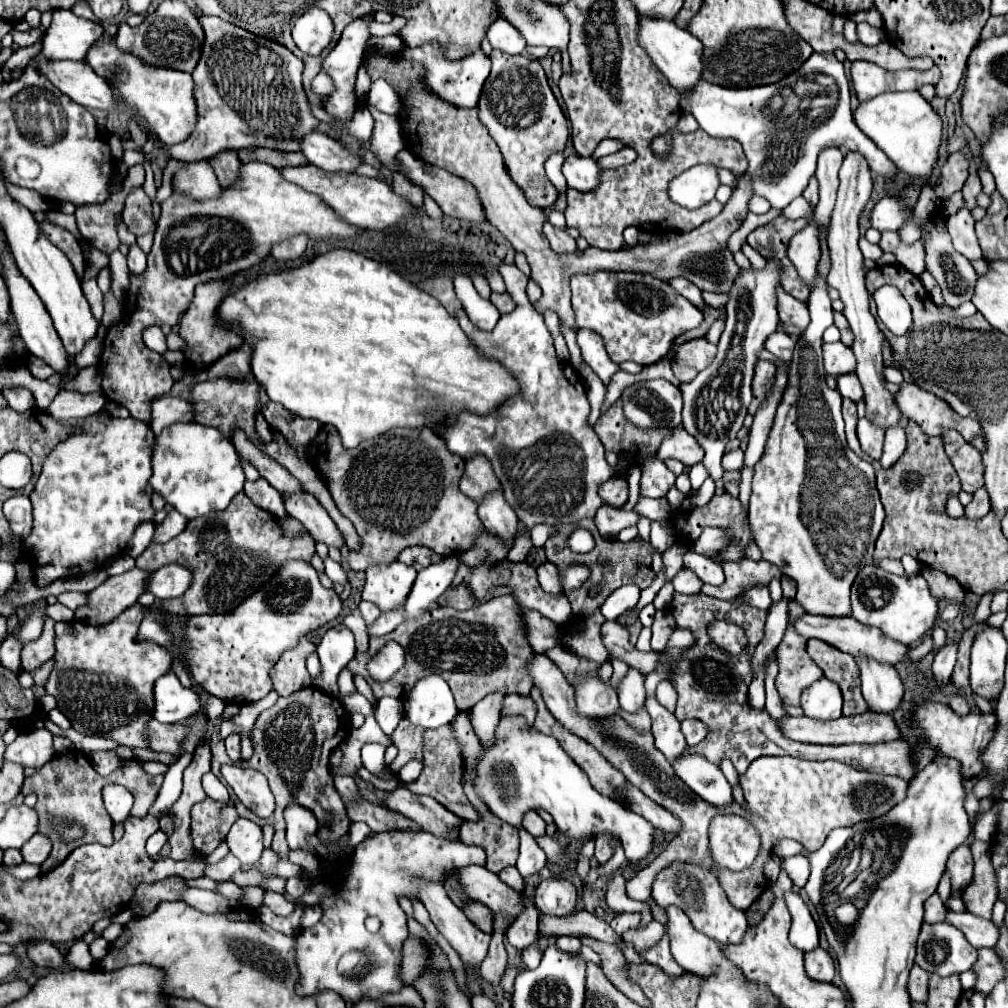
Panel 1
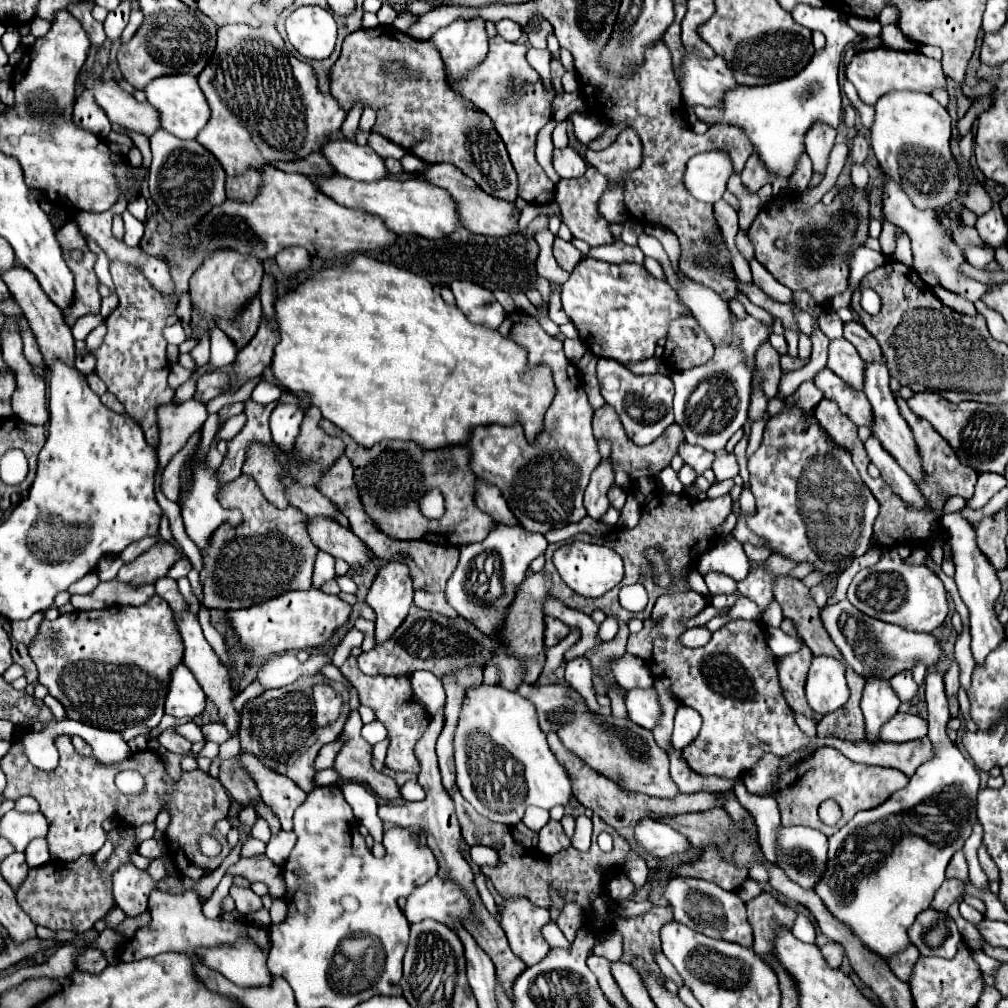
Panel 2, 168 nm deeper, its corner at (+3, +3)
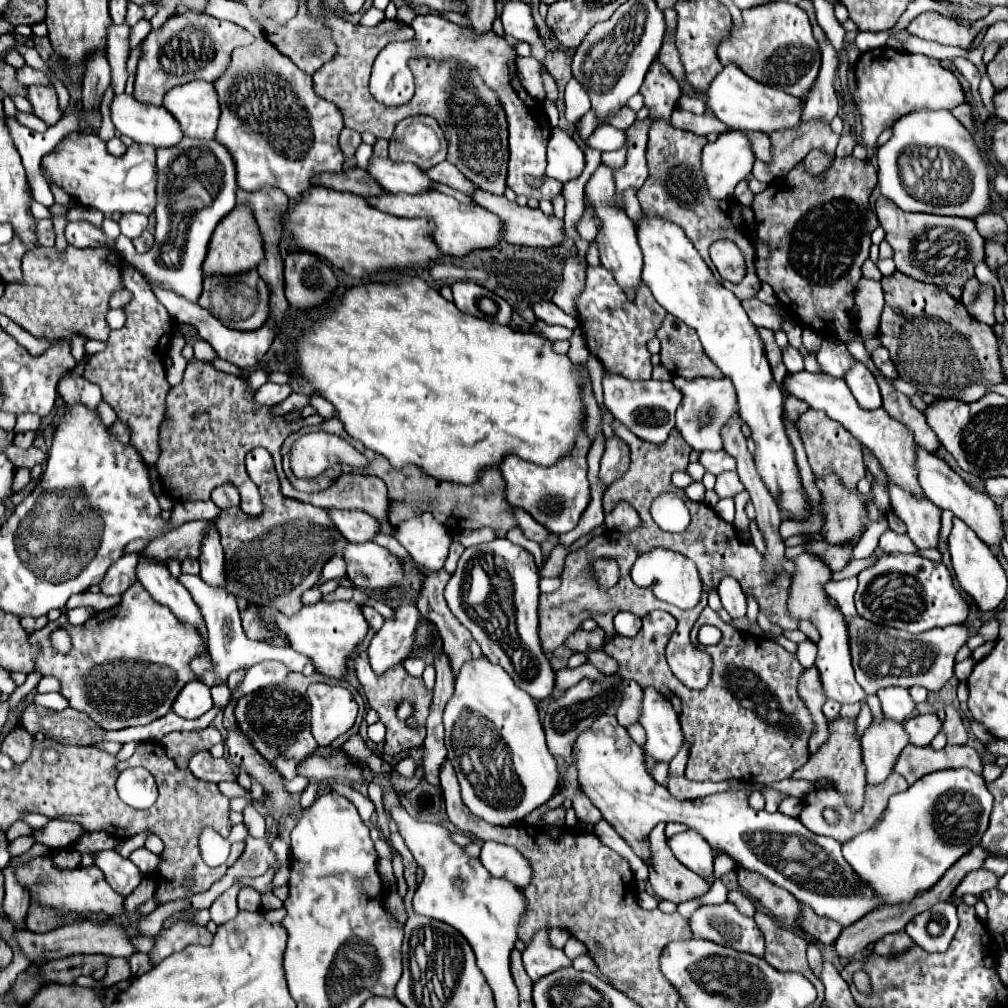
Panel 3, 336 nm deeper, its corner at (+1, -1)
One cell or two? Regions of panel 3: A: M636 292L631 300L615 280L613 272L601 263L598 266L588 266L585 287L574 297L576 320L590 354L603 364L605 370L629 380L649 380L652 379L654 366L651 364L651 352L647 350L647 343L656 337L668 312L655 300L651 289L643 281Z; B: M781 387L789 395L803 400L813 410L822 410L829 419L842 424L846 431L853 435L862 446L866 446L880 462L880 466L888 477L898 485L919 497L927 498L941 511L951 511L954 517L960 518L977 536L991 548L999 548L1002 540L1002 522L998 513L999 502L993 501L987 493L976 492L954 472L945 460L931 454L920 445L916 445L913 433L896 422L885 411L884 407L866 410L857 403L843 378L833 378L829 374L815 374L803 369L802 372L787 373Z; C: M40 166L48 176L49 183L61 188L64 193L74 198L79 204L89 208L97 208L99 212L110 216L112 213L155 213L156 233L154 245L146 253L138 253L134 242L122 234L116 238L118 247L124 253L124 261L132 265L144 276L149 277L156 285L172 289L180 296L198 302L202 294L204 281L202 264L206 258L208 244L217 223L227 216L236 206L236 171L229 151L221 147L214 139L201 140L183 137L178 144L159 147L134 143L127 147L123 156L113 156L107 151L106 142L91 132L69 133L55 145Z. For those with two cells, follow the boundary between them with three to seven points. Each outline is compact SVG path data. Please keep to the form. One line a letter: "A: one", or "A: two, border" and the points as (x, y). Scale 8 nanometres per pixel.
A: one
B: two, border (915, 444), (913, 470), (916, 474), (917, 485), (924, 496)
C: two, border (156, 149), (155, 181), (154, 212)

